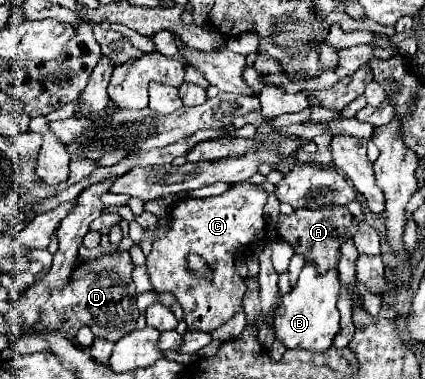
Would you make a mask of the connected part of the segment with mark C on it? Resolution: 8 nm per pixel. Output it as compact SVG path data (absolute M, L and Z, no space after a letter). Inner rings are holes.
M256 184L230 186L220 196L186 198L180 200L170 214L170 228L166 236L154 242L146 258L150 282L154 292L170 292L184 308L184 322L188 330L212 332L228 322L240 308L246 292L242 278L234 278L234 252L238 248L252 248L266 240L264 220L266 192ZM190 252L206 258L214 270L212 278L196 278L186 270L186 256Z

